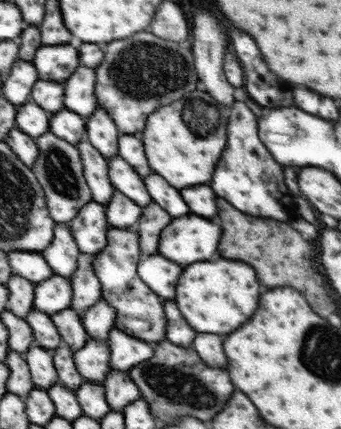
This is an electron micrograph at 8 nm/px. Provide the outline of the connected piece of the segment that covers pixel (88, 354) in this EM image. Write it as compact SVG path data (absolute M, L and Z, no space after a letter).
M91 339L88 346L75 352L75 358L86 381L102 384L113 368L110 346L96 339Z

